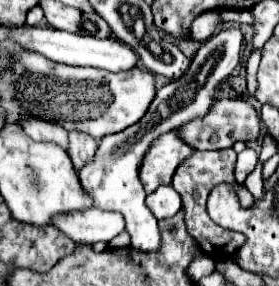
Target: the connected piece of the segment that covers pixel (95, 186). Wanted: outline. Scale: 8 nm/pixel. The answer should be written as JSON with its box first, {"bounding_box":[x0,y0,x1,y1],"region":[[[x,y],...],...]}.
{"bounding_box":[78,24,244,252],"region":[[[232,24],[224,26],[218,34],[206,40],[196,52],[188,72],[180,80],[172,80],[170,84],[158,88],[156,98],[152,100],[144,118],[138,120],[138,124],[132,124],[130,128],[118,134],[104,136],[94,160],[86,164],[86,168],[78,170],[82,186],[90,192],[90,196],[94,196],[94,206],[98,206],[100,210],[114,210],[124,214],[126,232],[132,236],[132,248],[140,252],[158,252],[162,246],[158,222],[144,202],[146,192],[138,178],[138,164],[142,162],[146,148],[150,148],[152,140],[158,138],[160,134],[170,132],[194,120],[196,116],[204,116],[210,110],[214,102],[214,88],[222,80],[226,80],[232,74],[232,70],[240,64],[242,42],[244,42],[244,34],[240,32],[238,26]]]}

